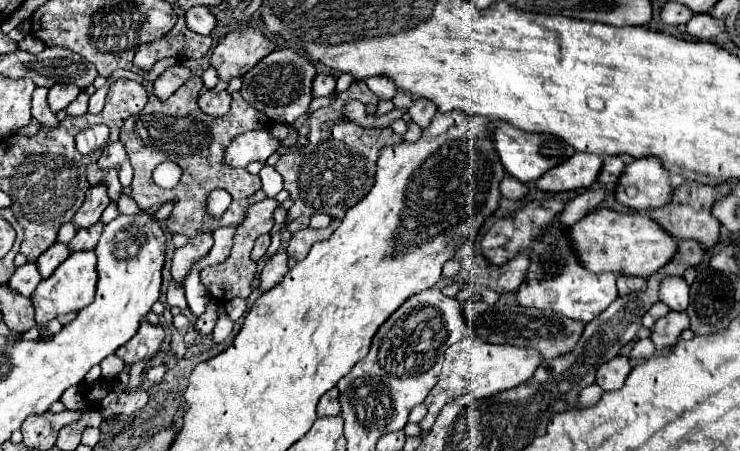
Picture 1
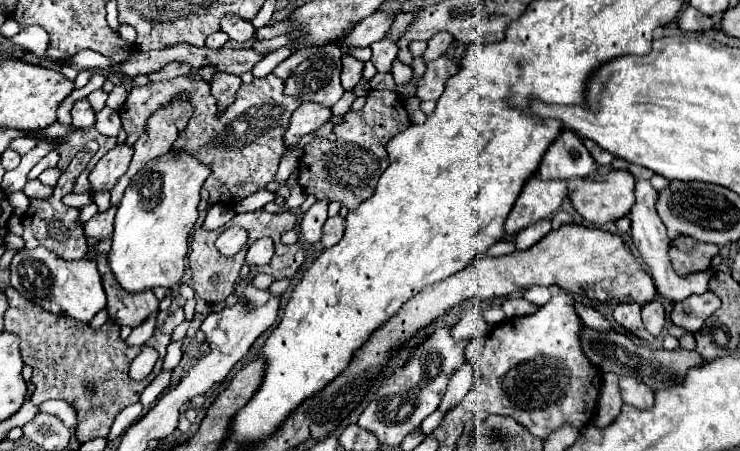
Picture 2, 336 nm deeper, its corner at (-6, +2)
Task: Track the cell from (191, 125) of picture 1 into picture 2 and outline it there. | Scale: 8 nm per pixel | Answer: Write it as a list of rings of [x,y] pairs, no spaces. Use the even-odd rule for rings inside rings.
[[[193,74],[179,76],[171,82],[149,82],[145,86],[133,88],[123,104],[123,110],[119,110],[123,130],[127,132],[125,144],[131,146],[135,140],[139,140],[139,136],[145,132],[147,120],[179,98],[179,92],[193,106],[193,116],[187,128],[179,132],[171,152],[187,152],[211,168],[211,176],[205,180],[205,188],[211,194],[209,208],[215,204],[231,204],[233,200],[239,204],[247,196],[265,190],[267,184],[275,178],[279,158],[285,152],[281,136],[289,124],[291,114],[299,106],[297,100],[283,96],[283,80],[269,74],[265,78],[253,78],[251,84],[242,83],[237,90],[235,104],[231,104],[219,116],[217,104],[209,92],[209,84],[195,78]]]

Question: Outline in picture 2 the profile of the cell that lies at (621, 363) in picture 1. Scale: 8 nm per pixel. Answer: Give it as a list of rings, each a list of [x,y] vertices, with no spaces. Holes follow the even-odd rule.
[[[621,376],[619,390],[625,404],[631,404],[635,408],[649,408],[653,404],[653,390],[633,376]]]

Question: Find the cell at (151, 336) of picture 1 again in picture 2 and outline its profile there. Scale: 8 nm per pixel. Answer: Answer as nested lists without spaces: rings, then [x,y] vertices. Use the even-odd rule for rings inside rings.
[[[105,254],[97,256],[97,266],[103,276],[103,288],[107,294],[107,314],[109,320],[115,322],[117,326],[129,326],[137,328],[143,324],[149,316],[159,312],[159,300],[151,290],[141,292],[141,294],[127,294],[119,284],[115,284],[115,278],[111,276],[111,268],[107,268],[107,258]]]

